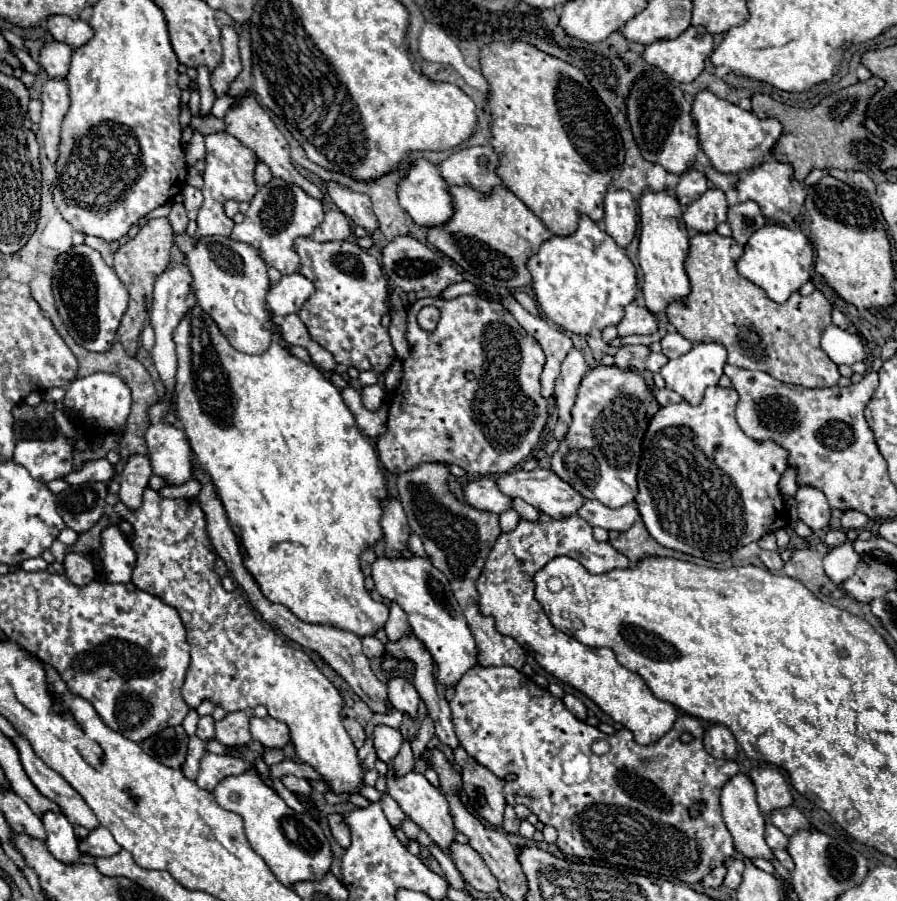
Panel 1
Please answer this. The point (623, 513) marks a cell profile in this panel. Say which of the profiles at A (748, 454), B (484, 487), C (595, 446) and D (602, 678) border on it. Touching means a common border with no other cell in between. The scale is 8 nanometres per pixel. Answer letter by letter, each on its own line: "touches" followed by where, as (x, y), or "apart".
A: touches (638, 510)
B: apart
C: touches (607, 505)
D: touches (585, 521)

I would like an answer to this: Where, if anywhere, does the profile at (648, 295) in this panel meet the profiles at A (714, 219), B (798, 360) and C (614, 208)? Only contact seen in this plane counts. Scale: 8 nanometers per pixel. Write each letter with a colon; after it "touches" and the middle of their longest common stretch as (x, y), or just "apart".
A: touches (685, 222)
B: touches (687, 279)
C: touches (638, 219)

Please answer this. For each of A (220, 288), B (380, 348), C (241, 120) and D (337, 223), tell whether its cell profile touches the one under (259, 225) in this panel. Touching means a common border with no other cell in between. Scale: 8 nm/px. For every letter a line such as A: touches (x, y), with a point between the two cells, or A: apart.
A: touches (252, 248)
B: touches (295, 250)
C: touches (299, 187)
D: touches (319, 224)

